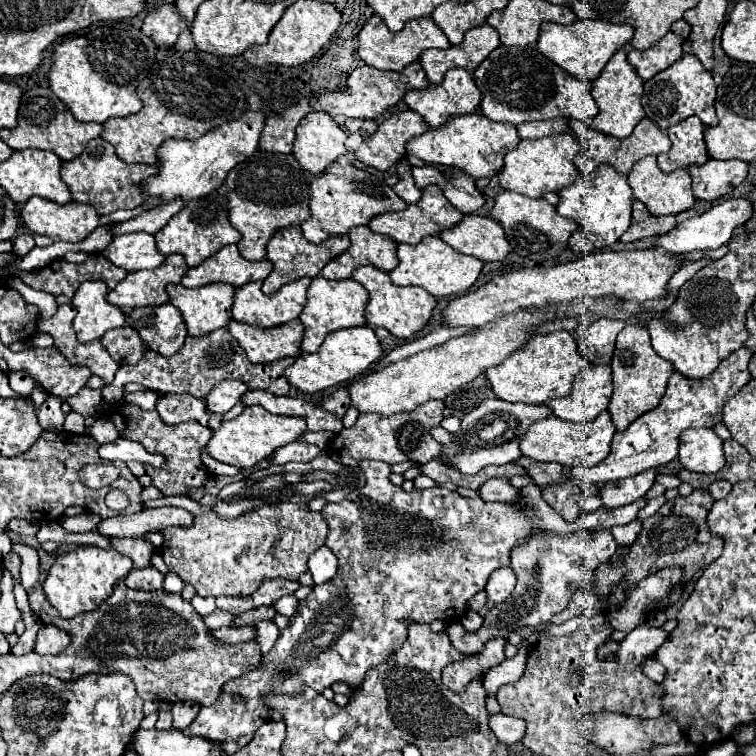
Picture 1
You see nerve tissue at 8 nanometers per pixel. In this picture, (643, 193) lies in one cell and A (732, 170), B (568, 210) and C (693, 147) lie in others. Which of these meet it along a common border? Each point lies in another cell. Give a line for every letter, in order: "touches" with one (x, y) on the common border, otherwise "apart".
A: touches (691, 184)
B: touches (630, 186)
C: touches (670, 171)

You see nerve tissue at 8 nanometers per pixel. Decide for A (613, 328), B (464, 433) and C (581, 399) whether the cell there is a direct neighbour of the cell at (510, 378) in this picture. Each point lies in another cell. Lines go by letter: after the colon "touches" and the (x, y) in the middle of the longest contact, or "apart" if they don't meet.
A: touches (579, 350)
B: touches (519, 402)
C: touches (572, 387)

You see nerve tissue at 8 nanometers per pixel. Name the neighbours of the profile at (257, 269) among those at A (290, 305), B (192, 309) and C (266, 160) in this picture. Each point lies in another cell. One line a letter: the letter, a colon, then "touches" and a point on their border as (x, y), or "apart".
A: touches (247, 283)
B: touches (208, 283)
C: touches (245, 257)

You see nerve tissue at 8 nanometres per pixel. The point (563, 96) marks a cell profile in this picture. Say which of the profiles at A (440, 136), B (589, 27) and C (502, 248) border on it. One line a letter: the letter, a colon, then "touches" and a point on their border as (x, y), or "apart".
A: touches (497, 121)
B: touches (558, 65)
C: apart

